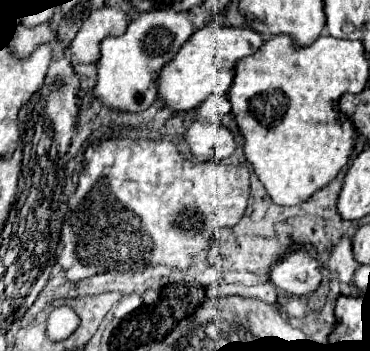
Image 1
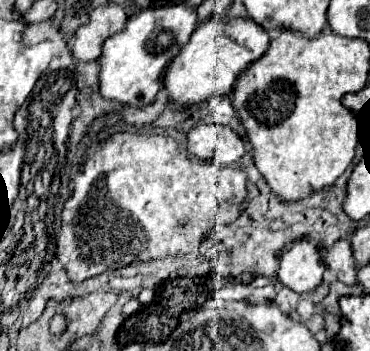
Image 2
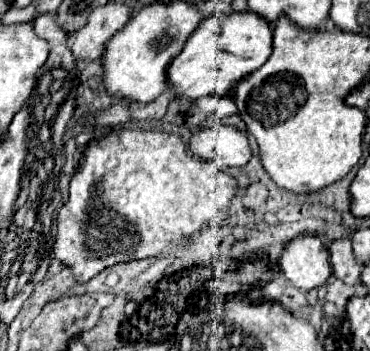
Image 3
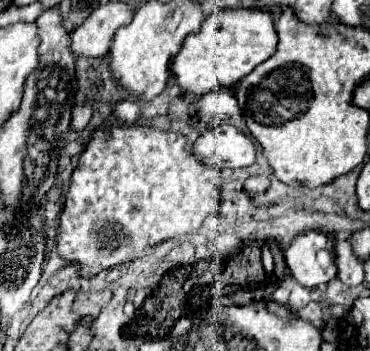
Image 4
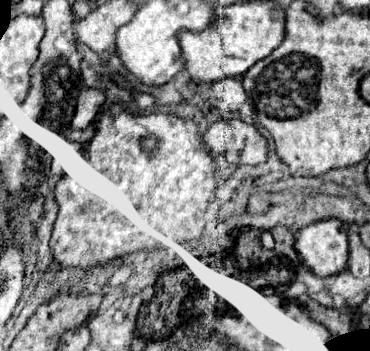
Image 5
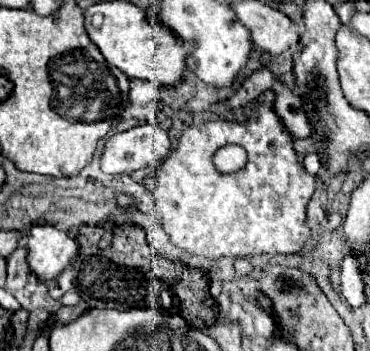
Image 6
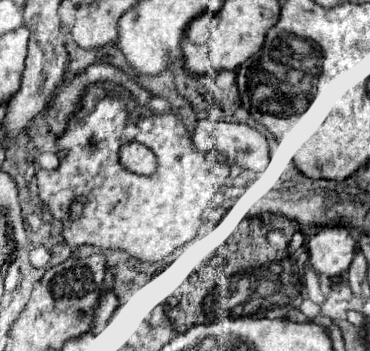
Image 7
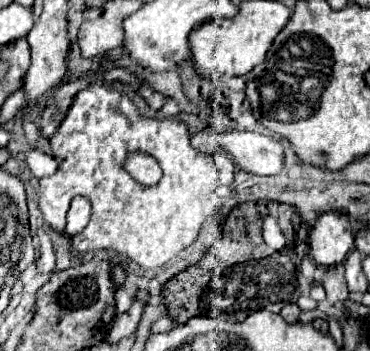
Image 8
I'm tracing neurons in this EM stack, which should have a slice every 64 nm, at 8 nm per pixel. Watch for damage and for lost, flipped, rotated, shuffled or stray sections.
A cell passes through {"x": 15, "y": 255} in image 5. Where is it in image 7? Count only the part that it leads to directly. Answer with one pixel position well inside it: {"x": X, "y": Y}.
{"x": 13, "y": 278}

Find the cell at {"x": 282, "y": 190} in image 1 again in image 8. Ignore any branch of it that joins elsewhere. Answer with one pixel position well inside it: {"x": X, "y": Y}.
{"x": 313, "y": 89}

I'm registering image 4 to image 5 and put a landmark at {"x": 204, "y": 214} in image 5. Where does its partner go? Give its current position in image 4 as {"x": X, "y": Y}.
{"x": 203, "y": 215}

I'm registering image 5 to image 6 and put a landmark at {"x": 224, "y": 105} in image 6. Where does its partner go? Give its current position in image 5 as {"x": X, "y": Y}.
{"x": 153, "y": 96}

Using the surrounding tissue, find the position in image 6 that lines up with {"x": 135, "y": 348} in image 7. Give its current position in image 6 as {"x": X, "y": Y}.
{"x": 241, "y": 340}

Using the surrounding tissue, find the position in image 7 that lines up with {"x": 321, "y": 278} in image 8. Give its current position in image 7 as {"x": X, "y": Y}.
{"x": 326, "y": 284}

